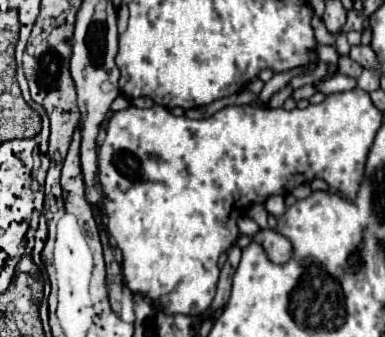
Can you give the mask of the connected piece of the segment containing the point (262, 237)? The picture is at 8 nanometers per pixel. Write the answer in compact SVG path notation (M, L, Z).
M260 229L252 237L252 241L260 243L266 249L266 253L268 253L272 263L286 263L288 257L290 257L290 243L288 243L288 239L282 237L280 233L272 231L272 229Z

